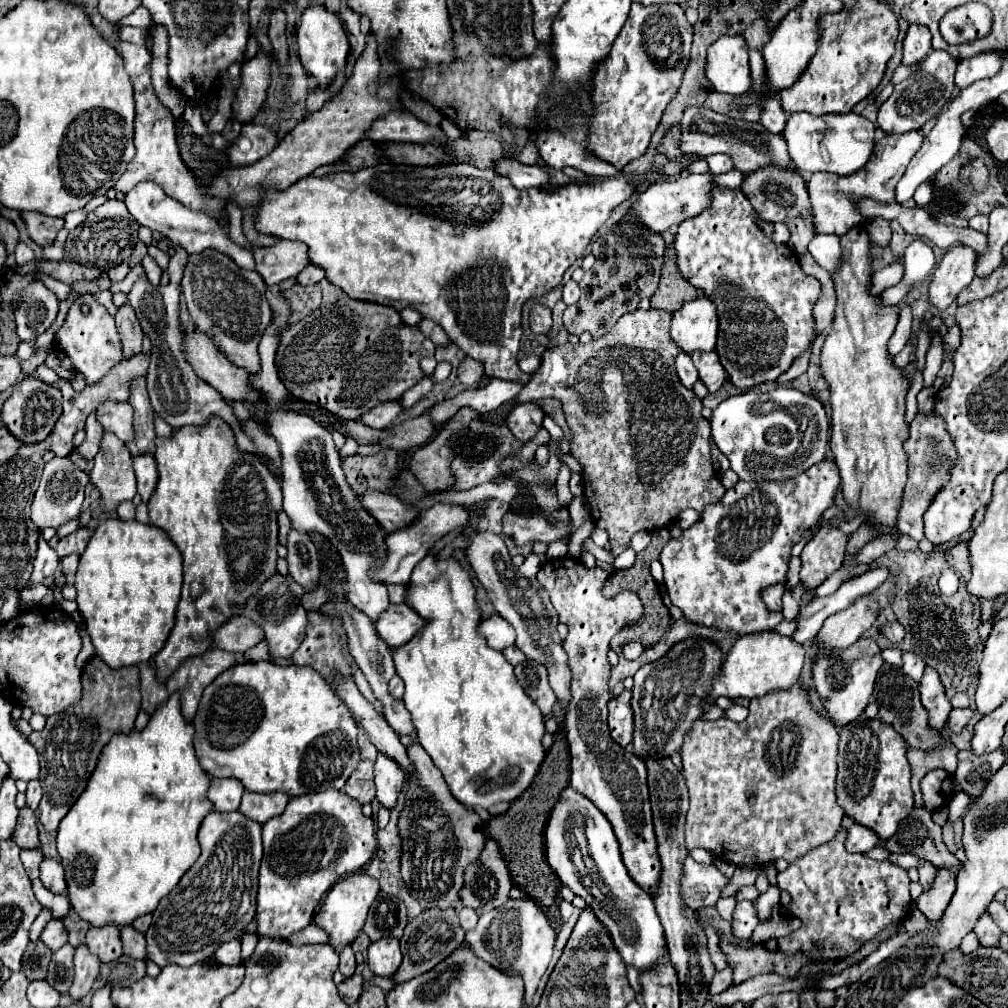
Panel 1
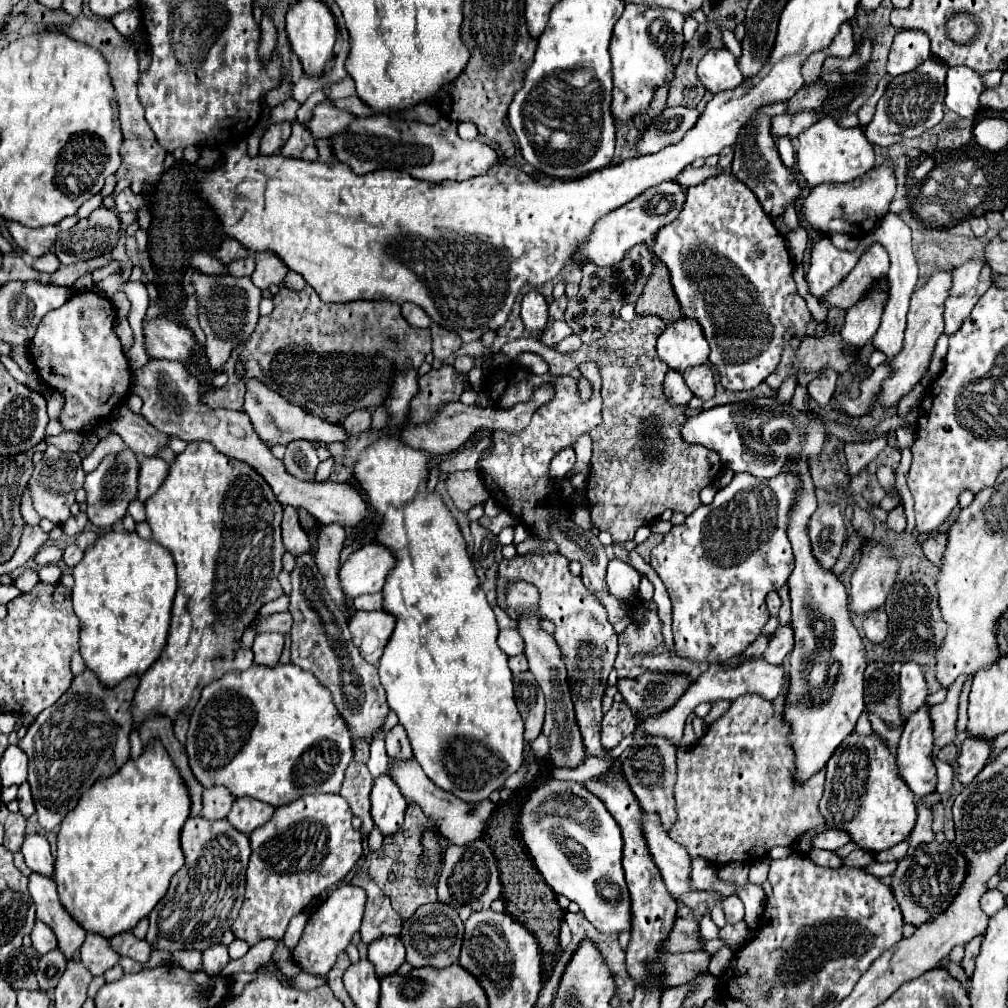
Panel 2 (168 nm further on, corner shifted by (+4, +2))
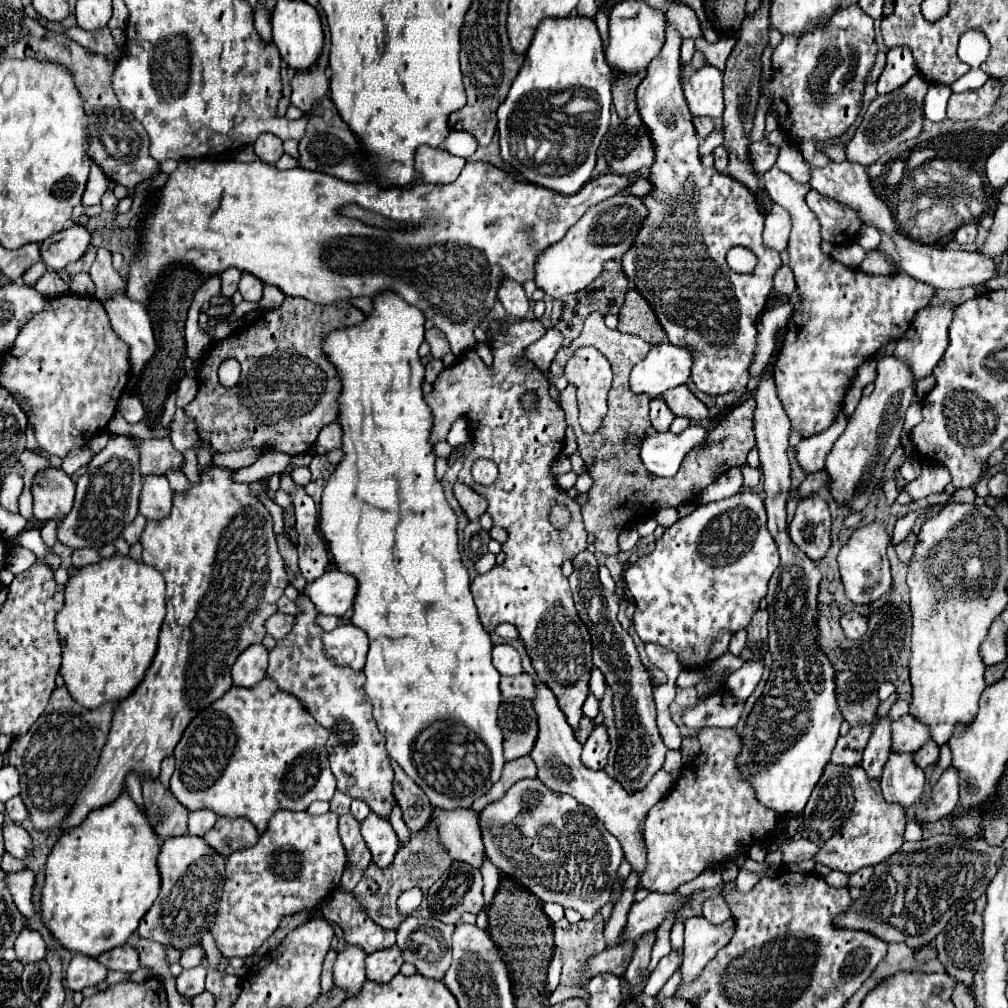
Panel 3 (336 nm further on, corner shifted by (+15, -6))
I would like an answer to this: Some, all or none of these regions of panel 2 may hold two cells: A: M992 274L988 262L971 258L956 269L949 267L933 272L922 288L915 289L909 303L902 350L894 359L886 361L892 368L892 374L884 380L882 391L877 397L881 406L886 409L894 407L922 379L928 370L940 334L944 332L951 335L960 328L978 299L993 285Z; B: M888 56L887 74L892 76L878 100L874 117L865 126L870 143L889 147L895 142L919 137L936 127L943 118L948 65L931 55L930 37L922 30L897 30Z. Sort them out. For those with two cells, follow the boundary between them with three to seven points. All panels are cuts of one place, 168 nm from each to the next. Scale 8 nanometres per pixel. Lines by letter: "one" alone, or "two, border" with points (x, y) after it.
A: two, border (955, 269), (952, 275), (950, 294), (944, 302), (943, 331)
B: two, border (931, 55), (914, 69), (892, 77)

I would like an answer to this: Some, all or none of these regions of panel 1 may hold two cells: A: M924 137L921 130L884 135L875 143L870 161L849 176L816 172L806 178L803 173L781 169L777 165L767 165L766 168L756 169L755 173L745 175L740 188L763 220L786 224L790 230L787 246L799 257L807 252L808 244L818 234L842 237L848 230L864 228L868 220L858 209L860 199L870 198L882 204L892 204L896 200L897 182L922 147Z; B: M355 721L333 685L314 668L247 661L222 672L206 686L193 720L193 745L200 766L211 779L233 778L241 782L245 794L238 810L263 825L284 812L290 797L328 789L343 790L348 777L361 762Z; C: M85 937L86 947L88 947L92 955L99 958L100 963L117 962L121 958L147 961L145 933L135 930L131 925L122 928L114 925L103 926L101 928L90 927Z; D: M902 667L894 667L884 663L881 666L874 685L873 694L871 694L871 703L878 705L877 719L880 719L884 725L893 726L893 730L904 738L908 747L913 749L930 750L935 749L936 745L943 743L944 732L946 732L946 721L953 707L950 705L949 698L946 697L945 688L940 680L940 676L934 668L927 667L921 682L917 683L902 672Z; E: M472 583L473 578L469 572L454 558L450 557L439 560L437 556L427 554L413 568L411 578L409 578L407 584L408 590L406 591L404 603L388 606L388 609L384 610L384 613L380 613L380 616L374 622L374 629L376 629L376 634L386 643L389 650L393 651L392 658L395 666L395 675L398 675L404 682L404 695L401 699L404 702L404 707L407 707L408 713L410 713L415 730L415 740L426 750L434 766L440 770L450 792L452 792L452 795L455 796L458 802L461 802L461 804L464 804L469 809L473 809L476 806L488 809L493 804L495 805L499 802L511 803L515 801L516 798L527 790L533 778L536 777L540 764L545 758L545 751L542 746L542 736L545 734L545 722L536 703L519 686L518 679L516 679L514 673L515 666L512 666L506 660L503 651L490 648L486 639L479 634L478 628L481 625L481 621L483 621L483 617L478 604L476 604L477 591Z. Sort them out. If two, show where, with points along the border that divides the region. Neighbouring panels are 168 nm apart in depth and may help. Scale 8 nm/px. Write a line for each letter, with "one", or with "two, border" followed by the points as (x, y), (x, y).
A: two, border (807, 178), (806, 188), (811, 205), (813, 230), (816, 235)
B: two, border (245, 791), (262, 793), (280, 791), (289, 797)
C: two, border (120, 928), (119, 938), (124, 957)
D: two, border (919, 683), (919, 699), (926, 711), (926, 721), (934, 730), (943, 734)
E: two, border (402, 603), (407, 604), (425, 623), (409, 639), (401, 643), (393, 651)

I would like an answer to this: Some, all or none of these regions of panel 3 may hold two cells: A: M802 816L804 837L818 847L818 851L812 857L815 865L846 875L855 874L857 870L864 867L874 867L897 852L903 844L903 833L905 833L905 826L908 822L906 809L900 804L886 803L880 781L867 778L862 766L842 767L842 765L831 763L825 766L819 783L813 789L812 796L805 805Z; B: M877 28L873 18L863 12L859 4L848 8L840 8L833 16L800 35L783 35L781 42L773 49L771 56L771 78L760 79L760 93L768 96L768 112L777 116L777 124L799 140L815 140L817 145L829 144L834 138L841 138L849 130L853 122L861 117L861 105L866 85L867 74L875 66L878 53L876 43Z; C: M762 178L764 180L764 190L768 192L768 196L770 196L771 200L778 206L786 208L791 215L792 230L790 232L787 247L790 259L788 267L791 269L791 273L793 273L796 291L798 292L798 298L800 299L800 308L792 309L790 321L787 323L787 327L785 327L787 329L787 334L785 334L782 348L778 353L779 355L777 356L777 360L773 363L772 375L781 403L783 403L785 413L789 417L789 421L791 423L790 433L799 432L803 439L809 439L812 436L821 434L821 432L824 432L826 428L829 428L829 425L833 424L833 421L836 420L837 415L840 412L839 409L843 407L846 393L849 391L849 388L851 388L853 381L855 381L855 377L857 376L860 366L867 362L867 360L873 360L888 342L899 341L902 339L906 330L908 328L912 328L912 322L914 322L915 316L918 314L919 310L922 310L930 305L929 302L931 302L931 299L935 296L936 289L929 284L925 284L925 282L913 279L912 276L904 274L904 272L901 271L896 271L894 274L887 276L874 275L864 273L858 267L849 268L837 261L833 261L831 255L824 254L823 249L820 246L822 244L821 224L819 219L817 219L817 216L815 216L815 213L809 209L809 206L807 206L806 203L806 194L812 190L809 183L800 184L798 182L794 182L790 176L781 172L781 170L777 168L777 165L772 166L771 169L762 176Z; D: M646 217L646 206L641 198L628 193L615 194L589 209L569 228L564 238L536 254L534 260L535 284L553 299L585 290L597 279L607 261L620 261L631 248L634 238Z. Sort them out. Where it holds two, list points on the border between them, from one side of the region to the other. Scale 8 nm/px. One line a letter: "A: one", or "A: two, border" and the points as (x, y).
A: one
B: one
C: one
D: one

